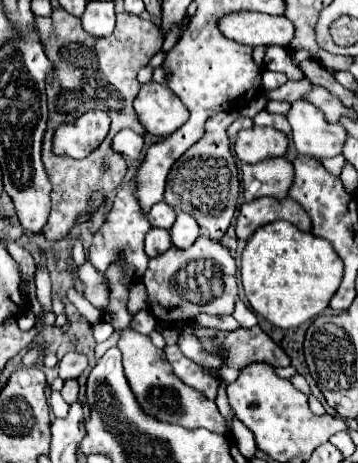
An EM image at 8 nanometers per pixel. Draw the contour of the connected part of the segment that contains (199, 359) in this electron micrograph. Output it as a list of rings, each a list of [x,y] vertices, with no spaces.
[[[185,332],[179,334],[177,346],[179,346],[181,352],[183,352],[187,358],[191,358],[193,362],[205,364],[205,366],[209,366],[209,368],[221,368],[221,360],[215,358],[215,356],[211,356],[211,354],[207,354],[207,352],[201,348],[199,340],[197,340],[193,334],[185,334]]]

